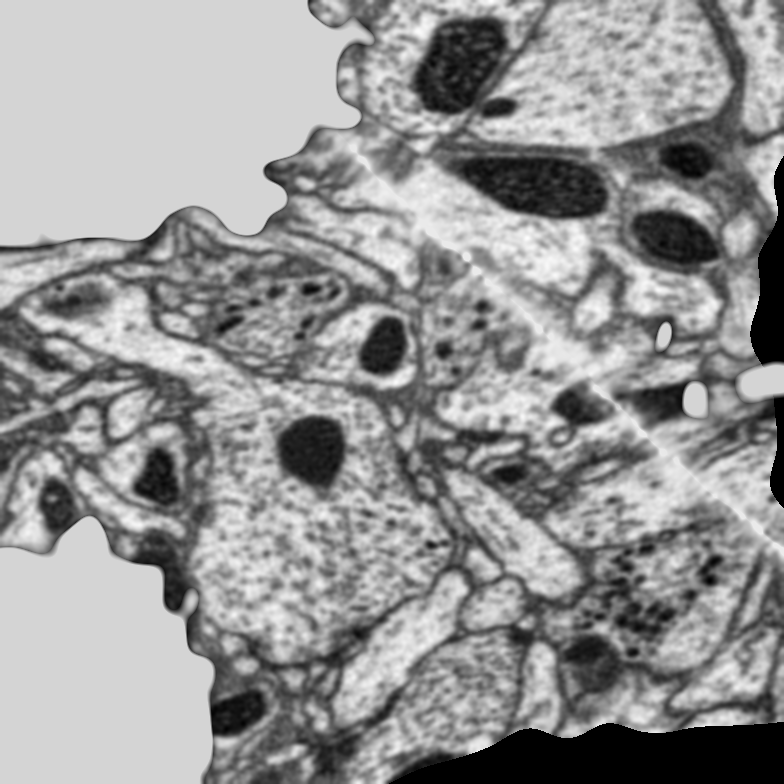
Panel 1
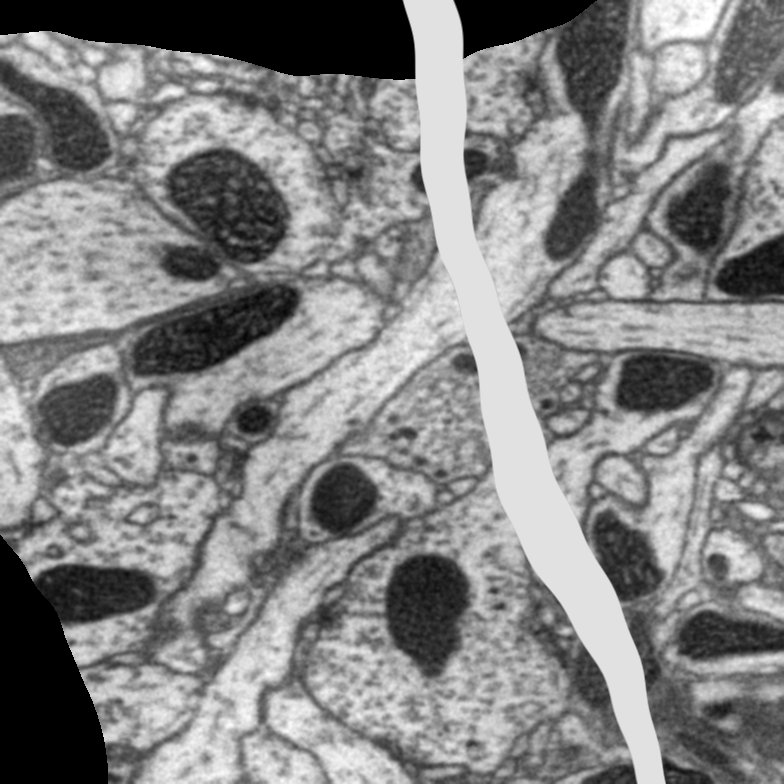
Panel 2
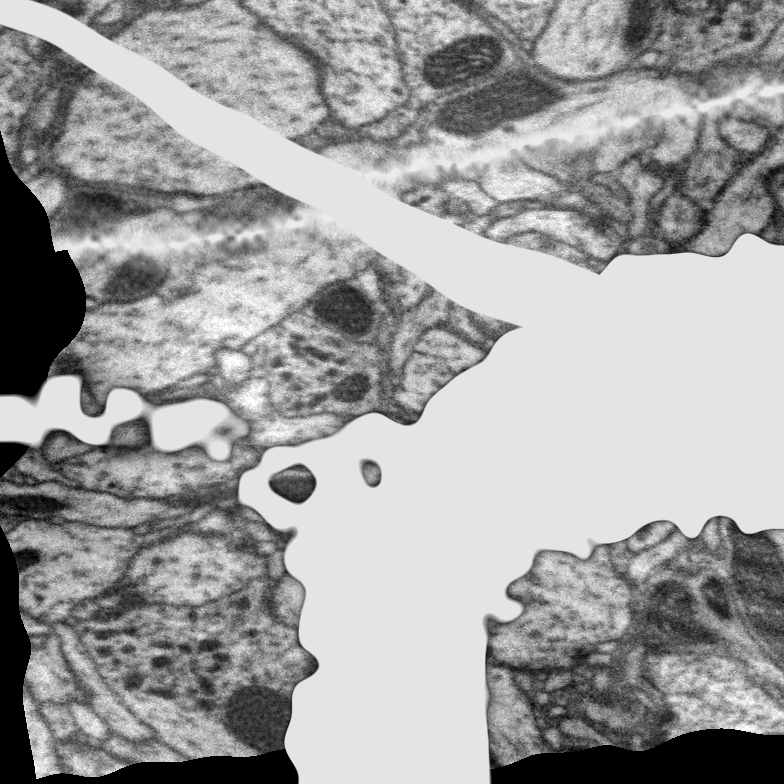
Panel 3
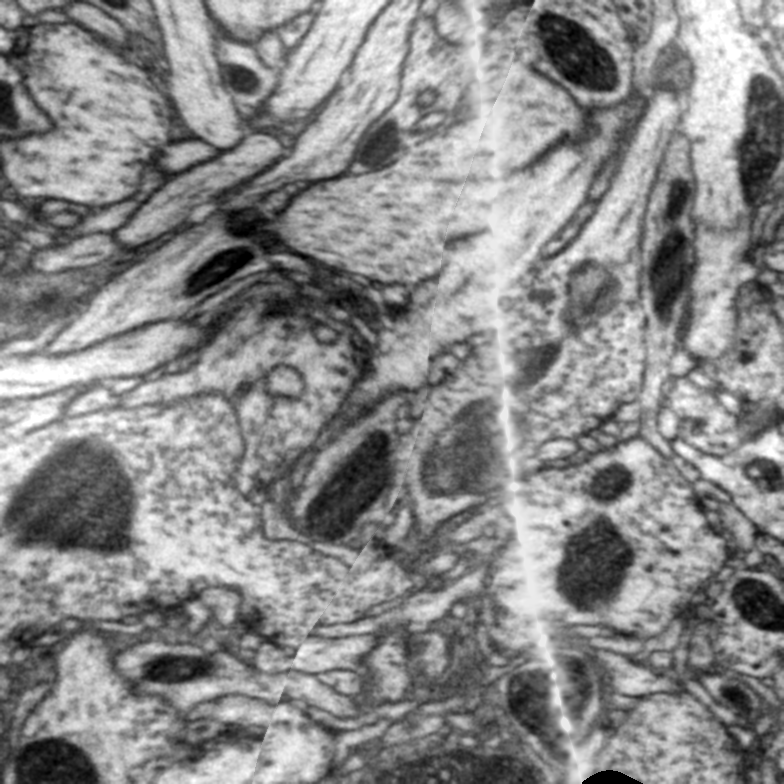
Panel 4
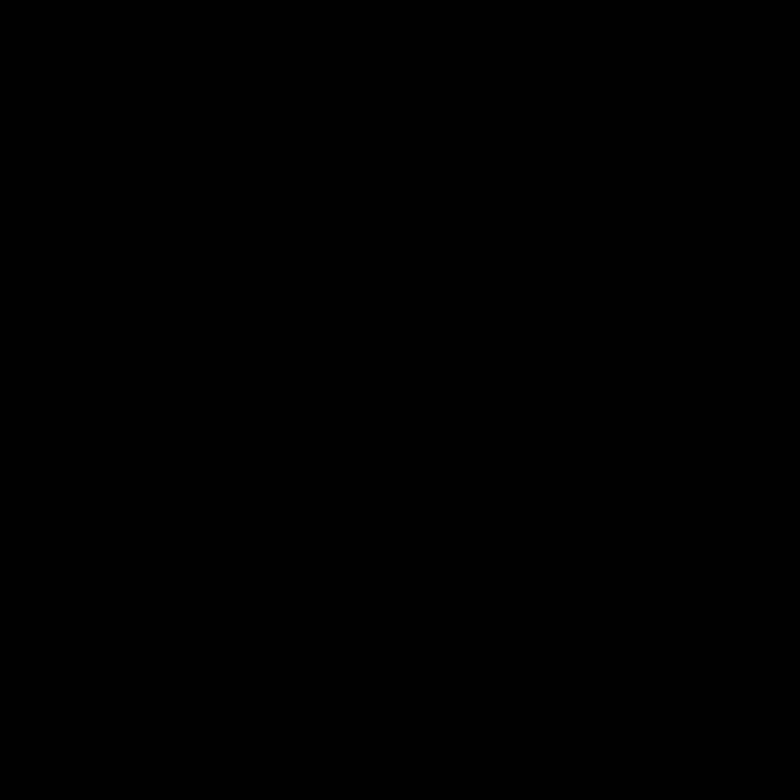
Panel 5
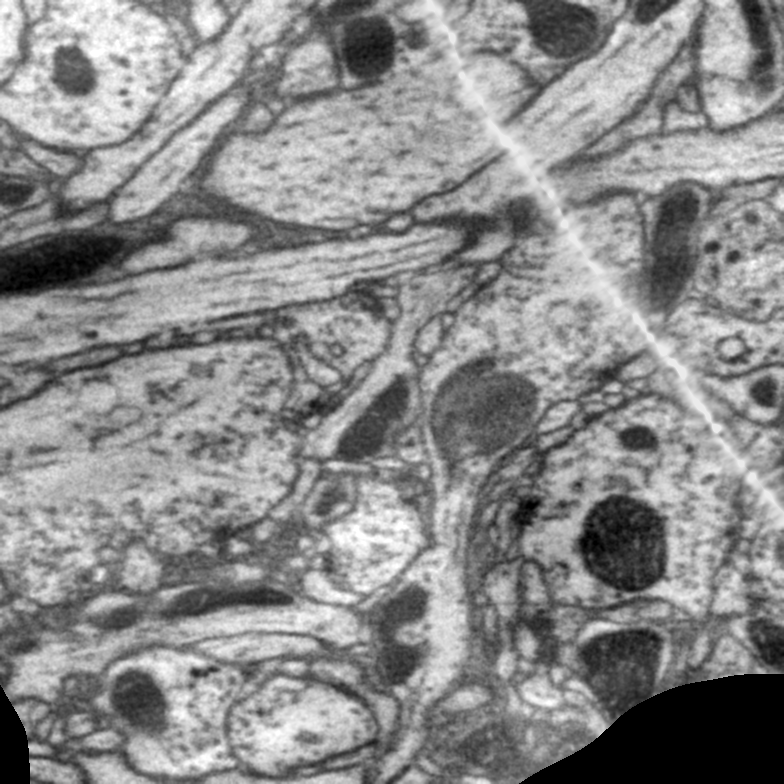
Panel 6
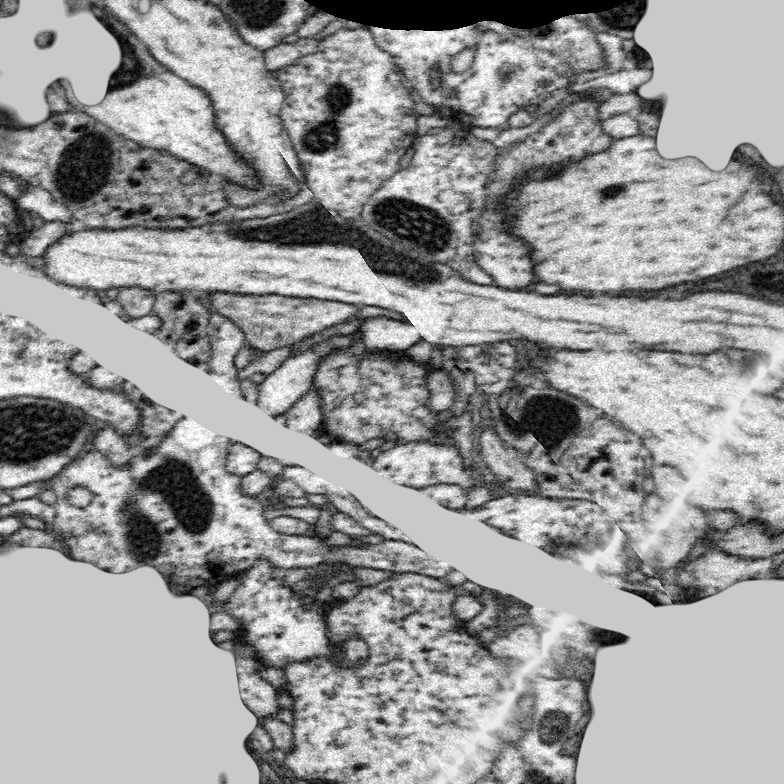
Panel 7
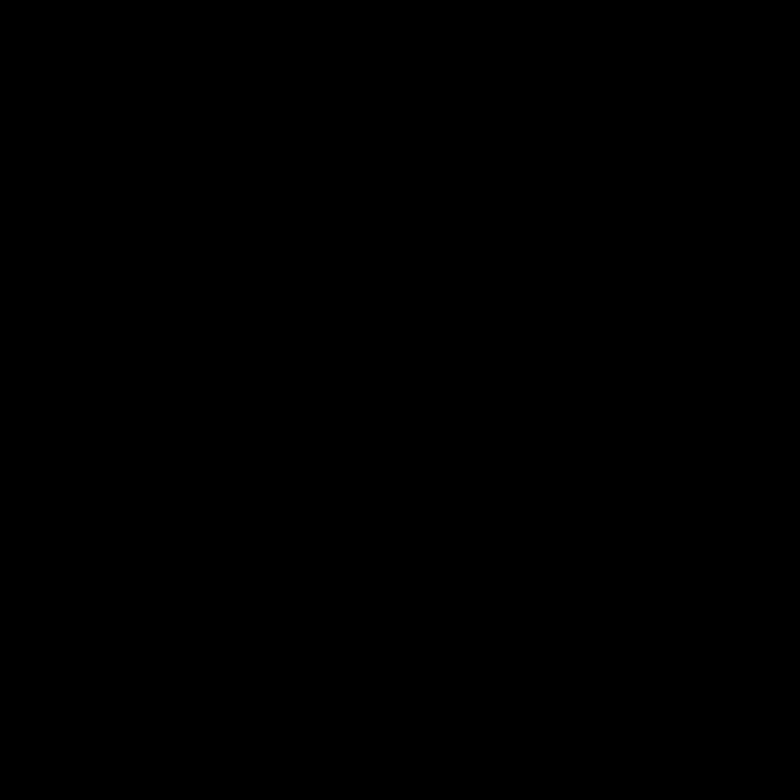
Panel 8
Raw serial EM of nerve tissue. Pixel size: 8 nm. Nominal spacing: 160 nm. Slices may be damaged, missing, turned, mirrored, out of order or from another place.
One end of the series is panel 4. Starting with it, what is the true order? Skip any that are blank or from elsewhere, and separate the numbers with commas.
4, 6, 7, 3, 1, 2

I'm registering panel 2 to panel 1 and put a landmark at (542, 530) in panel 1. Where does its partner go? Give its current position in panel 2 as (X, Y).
(226, 704)

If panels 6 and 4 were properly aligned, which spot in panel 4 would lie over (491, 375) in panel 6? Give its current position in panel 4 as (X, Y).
(473, 414)

